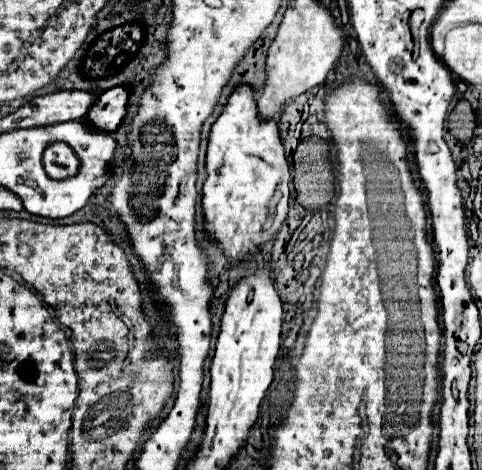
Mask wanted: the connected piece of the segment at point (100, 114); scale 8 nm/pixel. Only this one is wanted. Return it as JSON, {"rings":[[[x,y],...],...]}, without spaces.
{"rings":[[[116,86],[106,90],[102,96],[96,98],[94,106],[86,114],[86,124],[90,124],[98,132],[114,132],[124,116],[126,116],[126,102],[128,102],[128,88]]]}

